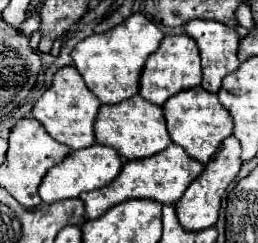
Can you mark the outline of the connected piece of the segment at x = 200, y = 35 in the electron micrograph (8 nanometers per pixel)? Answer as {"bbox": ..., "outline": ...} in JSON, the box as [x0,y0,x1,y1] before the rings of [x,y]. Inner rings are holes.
{"bbox":[183,20,239,92],"outline":[[[189,20],[183,24],[183,30],[197,42],[201,52],[201,86],[209,92],[217,92],[221,80],[239,66],[239,34],[231,26],[215,20]]]}

